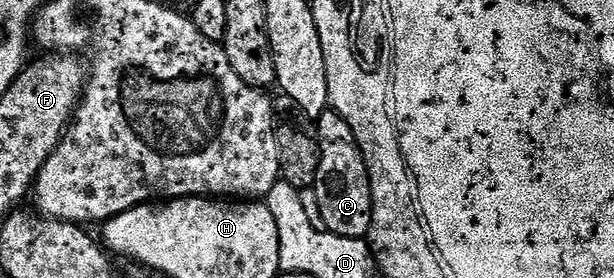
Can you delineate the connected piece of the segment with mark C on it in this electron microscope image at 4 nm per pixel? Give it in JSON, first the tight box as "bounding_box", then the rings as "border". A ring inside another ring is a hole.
{"bounding_box":[314,112,372,239],"border":[[[325,112],[320,115],[318,125],[320,125],[320,134],[318,133],[320,167],[314,193],[316,193],[316,206],[320,209],[320,218],[324,221],[323,229],[329,234],[337,234],[340,237],[367,239],[372,228],[372,177],[368,175],[364,153],[356,143],[352,127],[346,124],[341,114]]]}

